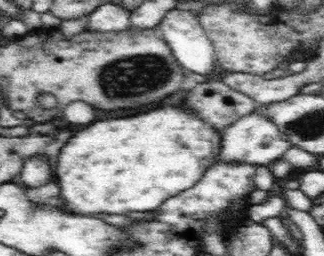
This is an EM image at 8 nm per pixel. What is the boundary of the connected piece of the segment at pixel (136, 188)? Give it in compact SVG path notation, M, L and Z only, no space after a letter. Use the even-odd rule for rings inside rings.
M163 106L133 118L99 120L77 132L57 156L56 184L61 188L59 197L65 200L61 207L92 216L100 213L141 216L153 212L171 196L193 188L206 170L220 160L222 133L222 130L215 129L187 107Z

